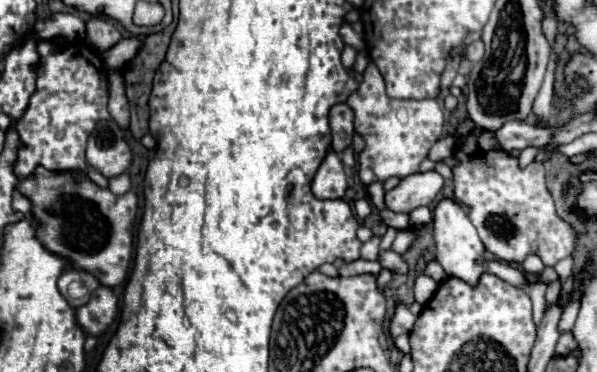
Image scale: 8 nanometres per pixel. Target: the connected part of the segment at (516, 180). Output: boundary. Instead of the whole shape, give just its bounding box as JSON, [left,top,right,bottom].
[453,128,577,266]

